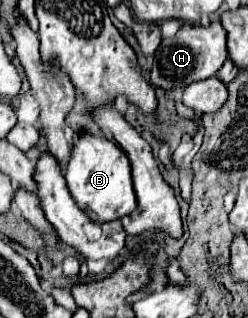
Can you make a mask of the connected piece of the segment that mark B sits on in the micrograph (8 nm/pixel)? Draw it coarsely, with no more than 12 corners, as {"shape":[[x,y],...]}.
{"shape":[[77,136],[65,180],[93,222],[137,210],[129,160]]}

